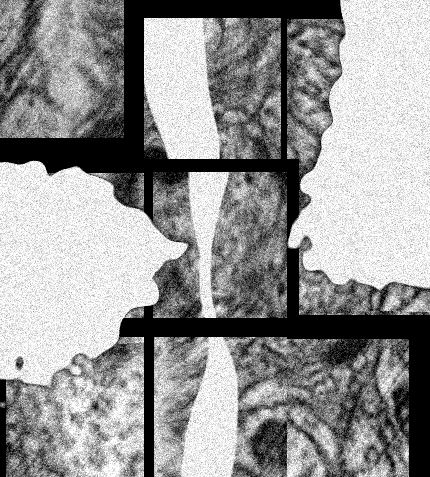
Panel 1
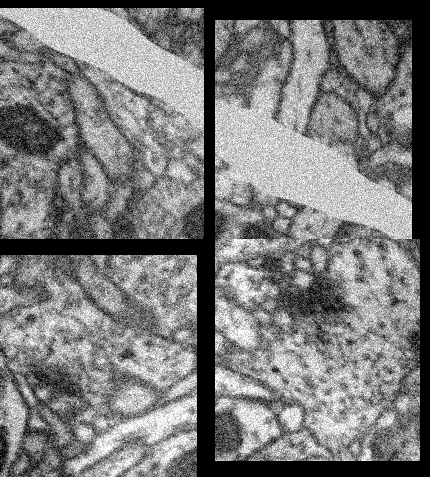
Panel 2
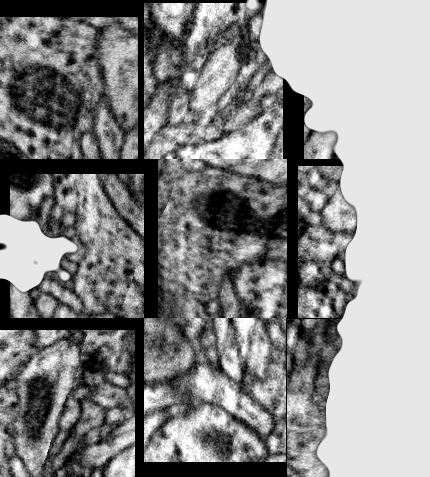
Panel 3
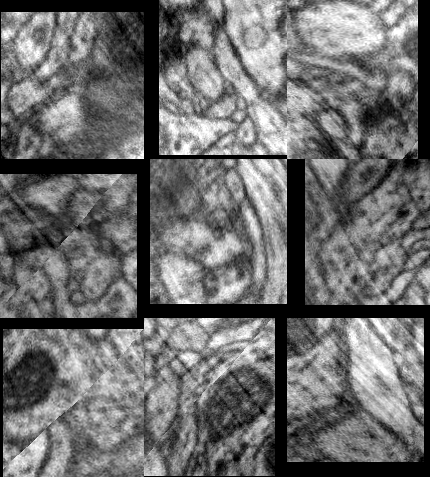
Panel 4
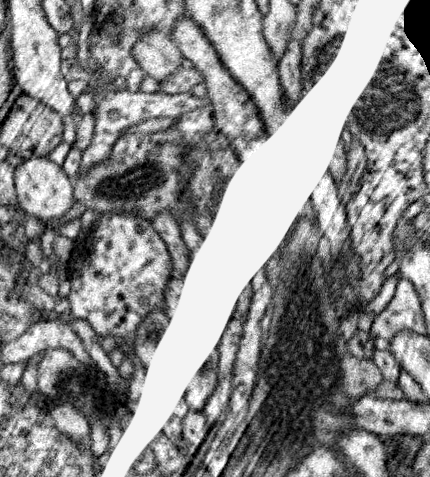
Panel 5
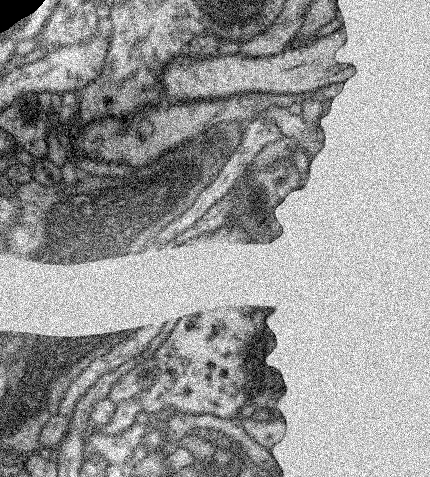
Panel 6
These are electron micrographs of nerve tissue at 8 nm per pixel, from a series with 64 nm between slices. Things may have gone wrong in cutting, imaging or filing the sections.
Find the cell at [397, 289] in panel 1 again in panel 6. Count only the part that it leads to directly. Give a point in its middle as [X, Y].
[26, 122]

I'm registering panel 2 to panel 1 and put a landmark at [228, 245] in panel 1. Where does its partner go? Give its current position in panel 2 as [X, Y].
[171, 295]

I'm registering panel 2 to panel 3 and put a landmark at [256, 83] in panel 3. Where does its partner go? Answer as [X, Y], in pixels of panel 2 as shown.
[253, 45]

